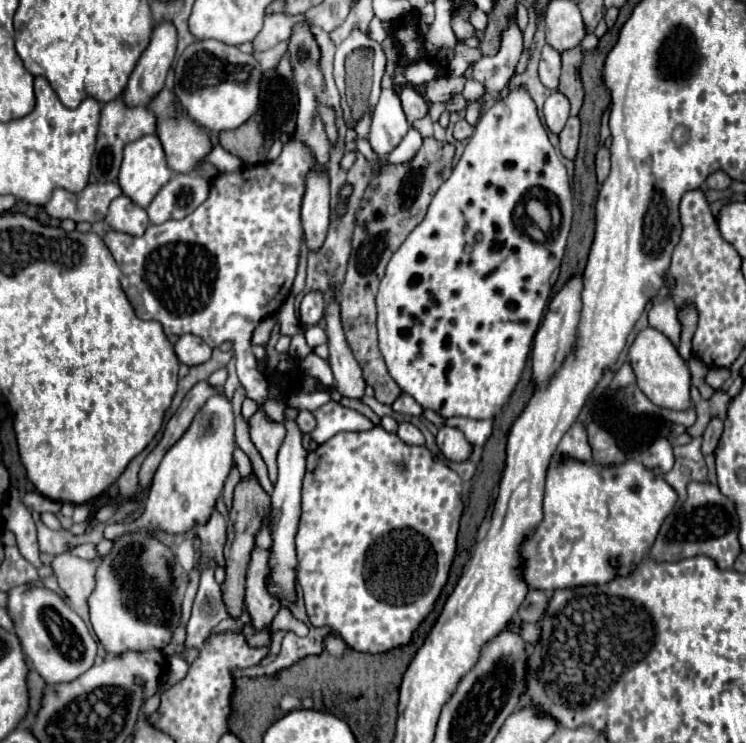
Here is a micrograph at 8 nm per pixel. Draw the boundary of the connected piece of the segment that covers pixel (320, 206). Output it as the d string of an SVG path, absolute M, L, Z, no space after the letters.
M310 173L302 201L302 227L308 251L318 251L330 227L330 191L328 173Z

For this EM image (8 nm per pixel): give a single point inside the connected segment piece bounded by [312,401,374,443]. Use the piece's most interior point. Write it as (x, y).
(332, 418)

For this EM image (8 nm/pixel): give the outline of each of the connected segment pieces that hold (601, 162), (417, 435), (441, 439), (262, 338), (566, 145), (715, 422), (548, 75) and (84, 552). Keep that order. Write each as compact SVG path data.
M600 147L596 153L596 175L598 175L598 185L604 183L610 171L610 153L606 147Z
M400 423L398 425L398 437L408 445L424 445L424 435L412 423Z
M440 427L438 435L436 435L436 443L440 453L448 459L448 461L466 461L472 453L472 445L468 443L468 439L464 437L464 433L456 427Z
M275 316L266 317L260 325L254 330L252 343L254 345L267 345L271 332L275 326Z
M570 117L566 127L560 133L560 151L566 159L574 159L578 151L578 135L580 135L580 119Z
M713 418L709 422L703 434L702 441L702 452L705 456L713 454L715 452L720 437L722 435L723 428L724 428L723 421L720 421L719 418Z
M546 43L542 47L542 57L540 57L540 81L548 89L556 91L558 77L560 77L560 53Z
M86 543L86 545L78 545L78 547L72 551L72 555L80 557L80 559L86 559L86 561L94 561L94 559L98 559L98 549L96 549L96 545Z

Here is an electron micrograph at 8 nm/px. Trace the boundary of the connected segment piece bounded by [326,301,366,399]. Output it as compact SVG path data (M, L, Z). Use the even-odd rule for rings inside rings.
M332 301L326 309L326 335L328 335L328 347L330 347L330 367L334 373L336 391L342 397L360 399L364 395L364 377L362 369L358 367L356 359L352 357L352 351L346 343L342 325L340 325L340 313L338 313L338 301Z

